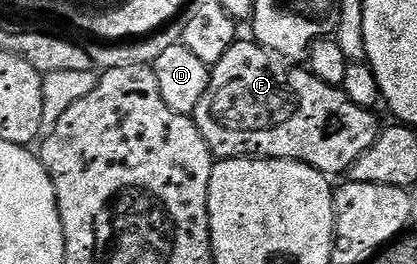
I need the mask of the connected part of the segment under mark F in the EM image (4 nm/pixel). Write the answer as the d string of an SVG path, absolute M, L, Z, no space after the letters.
M248 40L234 41L227 55L223 55L223 59L212 66L207 91L203 91L203 99L199 99L199 107L195 107L191 115L214 158L287 159L315 167L326 175L348 174L355 159L359 159L359 155L363 155L371 143L375 143L379 132L378 114L372 109L359 107L359 103L351 103L344 89L323 83L323 79L309 72L308 68L290 67L270 49L264 49L256 40Z

